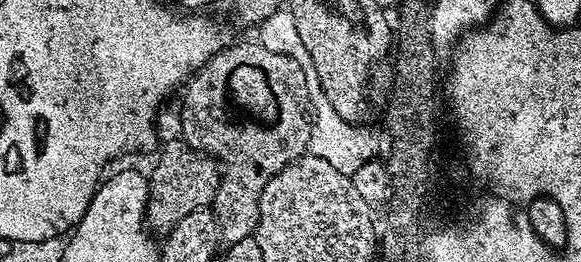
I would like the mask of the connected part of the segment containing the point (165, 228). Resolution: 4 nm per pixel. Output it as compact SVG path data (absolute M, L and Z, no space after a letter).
M175 139L161 150L148 176L146 224L156 234L166 234L175 224L182 222L186 214L194 214L194 210L209 207L220 185L222 169L219 163L203 152L195 152L183 139Z

